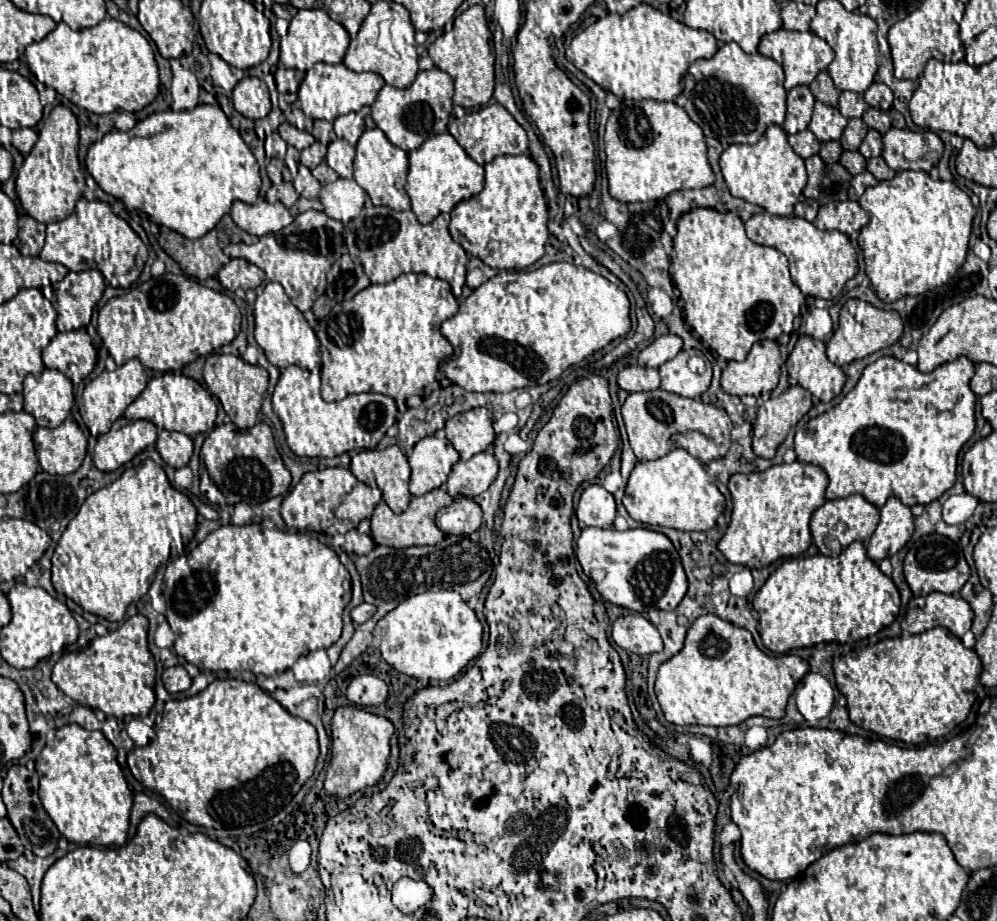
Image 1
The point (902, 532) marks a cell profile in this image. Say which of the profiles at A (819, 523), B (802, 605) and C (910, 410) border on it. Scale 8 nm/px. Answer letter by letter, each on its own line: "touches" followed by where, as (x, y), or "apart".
A: touches (876, 527)
B: touches (868, 555)
C: touches (895, 497)

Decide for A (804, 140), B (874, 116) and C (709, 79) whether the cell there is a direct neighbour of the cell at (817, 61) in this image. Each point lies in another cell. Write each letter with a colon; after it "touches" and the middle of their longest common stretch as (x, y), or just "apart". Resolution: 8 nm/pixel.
A: apart
B: apart
C: touches (784, 76)

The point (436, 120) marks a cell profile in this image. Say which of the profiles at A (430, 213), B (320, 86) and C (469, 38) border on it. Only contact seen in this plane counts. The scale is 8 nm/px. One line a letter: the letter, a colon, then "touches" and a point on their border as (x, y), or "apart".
A: touches (426, 139)
B: touches (377, 95)
C: touches (453, 81)

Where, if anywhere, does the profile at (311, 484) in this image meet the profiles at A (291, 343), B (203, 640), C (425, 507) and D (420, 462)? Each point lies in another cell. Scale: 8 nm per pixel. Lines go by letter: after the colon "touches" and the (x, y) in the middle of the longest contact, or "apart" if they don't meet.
A: apart
B: touches (300, 531)
C: touches (373, 509)
D: apart

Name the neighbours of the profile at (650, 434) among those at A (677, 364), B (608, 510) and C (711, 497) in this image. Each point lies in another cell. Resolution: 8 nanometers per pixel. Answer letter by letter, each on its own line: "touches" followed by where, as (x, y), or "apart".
A: touches (679, 395)
B: apart
C: touches (673, 449)

